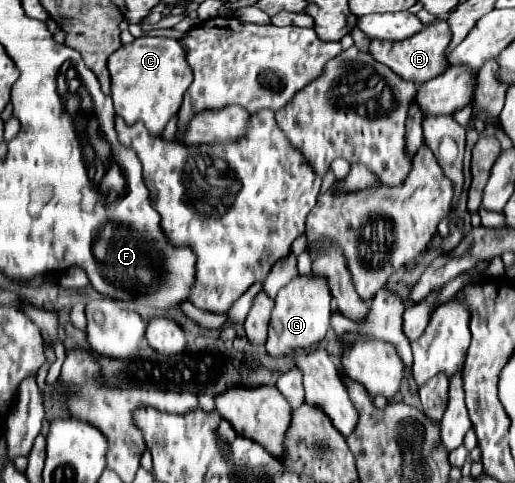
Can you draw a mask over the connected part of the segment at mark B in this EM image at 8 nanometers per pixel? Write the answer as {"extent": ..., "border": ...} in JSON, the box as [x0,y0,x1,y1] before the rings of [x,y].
{"extent":[371,20,451,86],"border":[[[435,20],[431,24],[427,24],[419,34],[407,38],[407,40],[371,40],[371,56],[375,56],[375,60],[379,60],[381,64],[387,64],[395,74],[399,74],[403,80],[411,80],[417,86],[425,84],[427,80],[443,74],[443,70],[447,68],[447,60],[445,60],[445,48],[451,42],[451,34],[449,34],[449,24],[445,20]]]}

